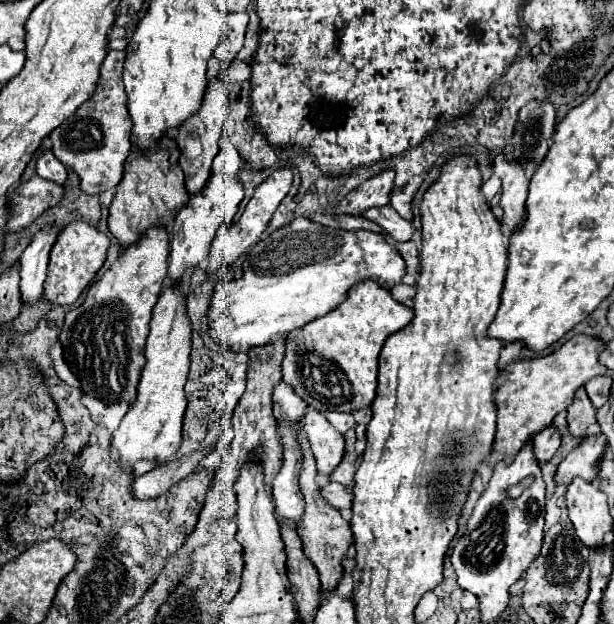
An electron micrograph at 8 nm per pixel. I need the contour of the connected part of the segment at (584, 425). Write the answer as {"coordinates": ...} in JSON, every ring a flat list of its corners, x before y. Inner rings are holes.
{"coordinates":[[579,388,575,392,575,402,567,408,567,422,569,422,569,432,575,438,585,438,589,426,595,422,595,410,593,404,589,402,585,388]]}

